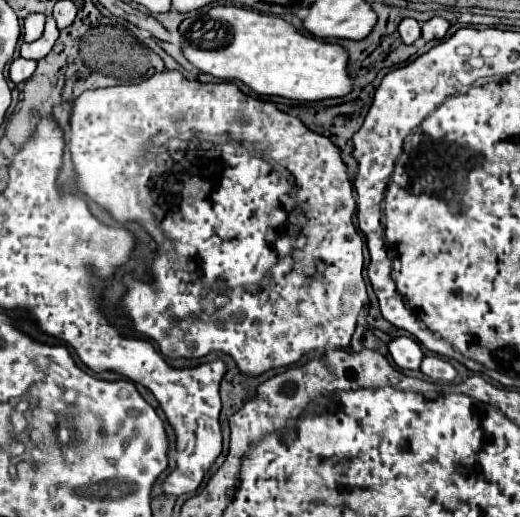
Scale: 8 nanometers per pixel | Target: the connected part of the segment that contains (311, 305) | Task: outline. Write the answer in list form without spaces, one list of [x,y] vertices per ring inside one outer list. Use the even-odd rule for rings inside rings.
[[[179,70],[155,72],[153,76],[137,82],[137,84],[119,84],[118,86],[109,86],[108,88],[97,88],[97,90],[85,90],[79,98],[71,100],[69,126],[71,126],[71,130],[69,130],[67,146],[69,146],[71,162],[73,162],[73,184],[75,184],[75,188],[81,194],[85,194],[87,198],[95,200],[97,204],[105,208],[114,224],[123,226],[131,224],[131,222],[141,224],[157,245],[153,263],[151,268],[149,268],[149,276],[151,276],[149,282],[135,278],[135,274],[131,274],[131,272],[123,274],[123,284],[125,284],[127,290],[125,290],[123,298],[119,300],[119,304],[115,306],[115,310],[119,312],[119,316],[125,316],[129,320],[129,330],[131,332],[137,332],[137,334],[143,334],[143,336],[155,340],[161,346],[161,352],[167,358],[173,358],[173,360],[175,358],[201,358],[201,356],[207,356],[213,350],[215,352],[223,352],[223,354],[227,354],[227,356],[231,356],[235,360],[237,368],[245,376],[259,376],[259,374],[263,374],[267,370],[273,370],[273,368],[283,368],[283,366],[297,364],[305,354],[309,354],[313,350],[321,350],[321,348],[341,348],[341,350],[345,350],[345,348],[351,346],[351,336],[353,336],[353,332],[357,328],[359,312],[363,310],[365,304],[369,304],[367,286],[365,286],[365,278],[363,278],[363,238],[361,238],[359,230],[353,224],[355,198],[353,198],[353,184],[351,184],[349,174],[347,174],[347,164],[341,158],[341,148],[335,146],[327,136],[321,136],[321,134],[309,130],[299,118],[289,116],[289,114],[277,110],[271,102],[265,102],[261,98],[253,98],[249,94],[243,94],[237,84],[231,84],[231,82],[225,82],[225,84],[203,84],[199,80],[185,78]],[[162,133],[173,134],[173,136],[178,136],[178,138],[169,138],[167,144],[163,144],[163,146],[152,144],[152,137],[158,138],[159,135],[167,135]],[[143,158],[145,158],[145,162],[151,162],[151,166],[155,166],[153,172],[149,174],[149,178],[145,174],[141,176],[141,172],[143,172],[141,170],[141,166],[143,166],[141,160]],[[151,190],[157,190],[157,194],[163,198],[163,200],[159,198],[159,202],[171,202],[171,208],[167,212],[165,212],[165,204],[157,204],[157,198],[155,198],[157,194],[151,192]],[[287,196],[289,198],[297,196],[299,202],[307,202],[311,206],[311,214],[309,214],[307,222],[301,226],[301,232],[307,236],[307,246],[297,250],[295,250],[297,232],[293,234],[293,230],[287,230],[287,212],[283,210],[283,200],[287,200]],[[315,260],[321,260],[323,264],[327,264],[321,274],[315,274]],[[207,319],[223,319],[223,324],[217,324],[223,327],[223,330],[211,330],[211,320]],[[283,342],[285,344],[289,342],[291,346],[299,344],[301,352],[283,348]]]

